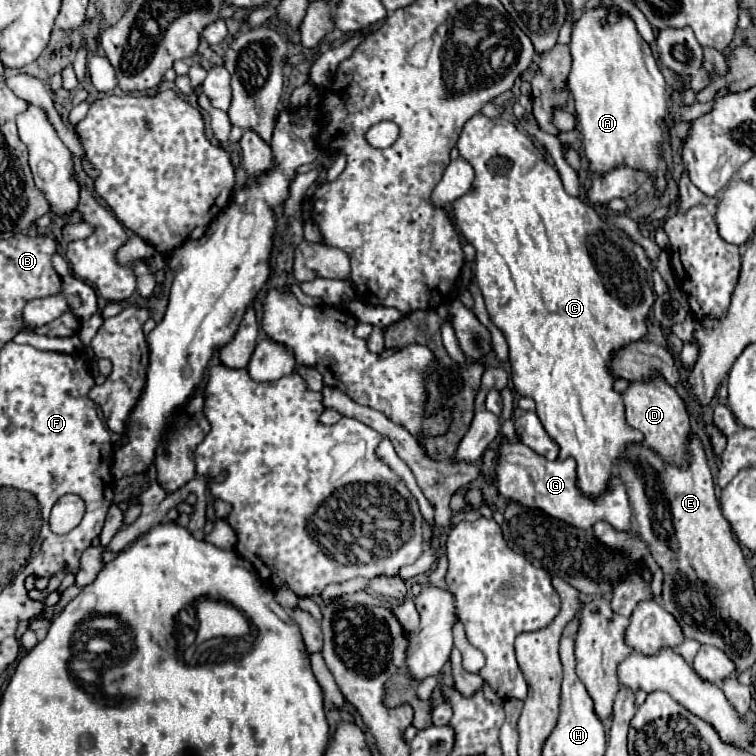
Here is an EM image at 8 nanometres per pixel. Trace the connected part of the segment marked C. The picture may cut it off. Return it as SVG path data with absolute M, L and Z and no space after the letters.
M474 115L462 129L460 137L458 137L458 143L456 143L458 151L460 151L460 157L464 157L476 171L476 177L474 177L474 191L468 191L466 195L462 195L460 199L454 201L454 207L452 207L452 215L456 219L456 227L460 229L460 233L464 235L464 239L468 243L474 245L476 249L476 267L474 267L474 277L476 277L476 283L478 287L482 285L482 295L484 295L484 301L486 301L486 309L488 309L488 315L492 319L492 323L504 333L506 337L506 343L508 343L508 351L510 351L510 375L512 375L512 383L514 383L514 389L518 391L518 395L524 395L524 397L532 397L536 401L536 413L546 429L546 433L556 441L556 445L560 447L560 459L566 459L566 457L572 457L576 459L576 485L580 489L582 495L586 497L600 497L612 477L618 475L618 469L616 469L616 463L620 461L620 455L624 453L624 449L628 449L628 445L634 445L634 443L642 443L644 441L644 435L640 431L634 431L628 423L626 423L626 415L624 415L624 399L622 399L622 393L614 391L614 381L616 377L612 377L612 373L608 373L608 361L612 361L612 353L616 353L616 349L624 349L624 345L632 343L632 341L640 341L646 333L648 333L648 327L646 327L646 317L654 305L654 291L652 291L652 285L650 285L650 279L646 277L646 271L638 265L634 253L626 247L626 243L622 241L622 237L612 229L608 227L608 223L596 213L596 209L582 201L580 197L572 197L564 191L562 187L562 181L560 181L560 175L556 169L552 169L542 153L534 147L534 143L514 127L514 123L506 121L506 119L490 119L490 117L484 117L484 115Z

